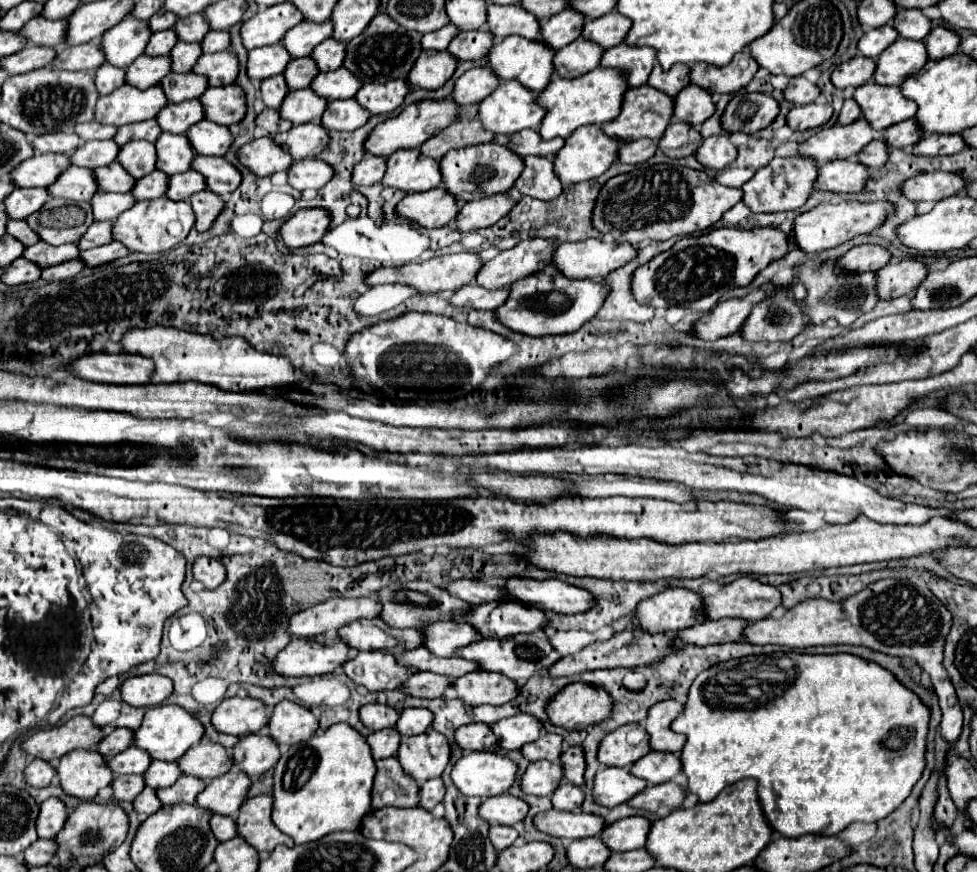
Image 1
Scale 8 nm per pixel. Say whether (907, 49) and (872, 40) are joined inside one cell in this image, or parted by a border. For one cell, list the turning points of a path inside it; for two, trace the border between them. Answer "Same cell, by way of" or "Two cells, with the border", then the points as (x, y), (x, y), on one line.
Two cells, with the border (877, 61), (878, 58), (882, 55), (882, 52), (884, 52), (884, 50), (886, 50), (888, 46), (894, 44), (894, 42), (901, 37)

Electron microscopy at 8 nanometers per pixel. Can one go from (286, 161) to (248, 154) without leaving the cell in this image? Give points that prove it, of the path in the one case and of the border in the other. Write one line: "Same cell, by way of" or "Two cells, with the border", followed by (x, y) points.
Same cell, by way of (268, 154)

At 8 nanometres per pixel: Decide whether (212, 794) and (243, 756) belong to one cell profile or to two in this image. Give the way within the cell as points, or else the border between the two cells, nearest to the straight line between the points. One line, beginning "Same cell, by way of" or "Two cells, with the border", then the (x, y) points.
Two cells, with the border (233, 767), (237, 767), (237, 769), (240, 769), (242, 772), (245, 772), (251, 779), (254, 780)

